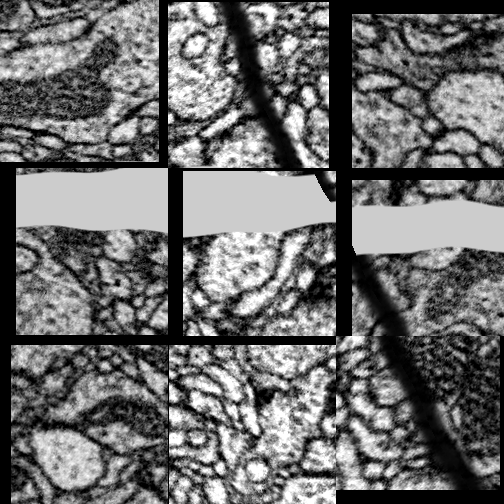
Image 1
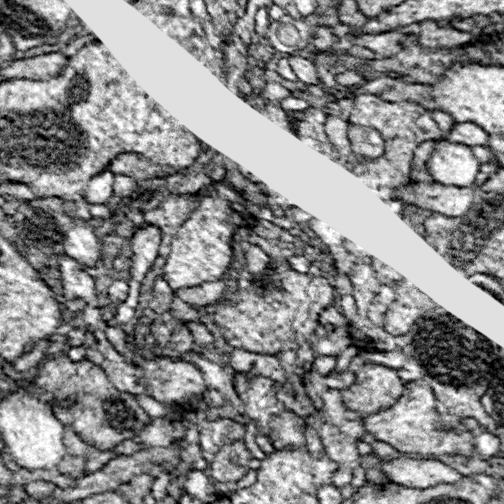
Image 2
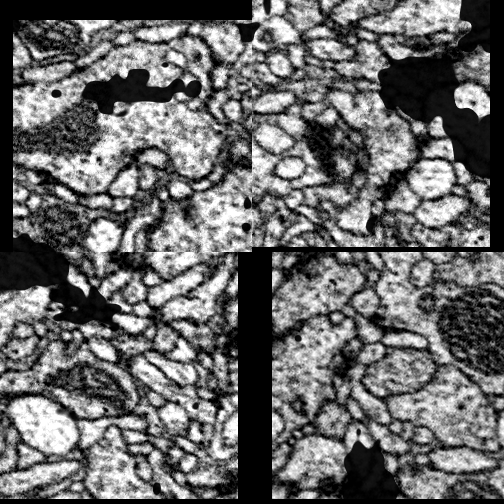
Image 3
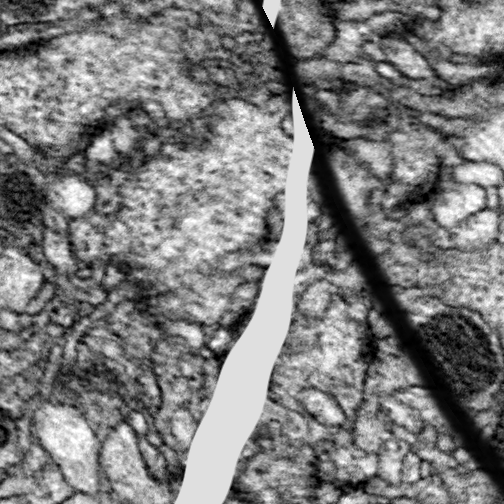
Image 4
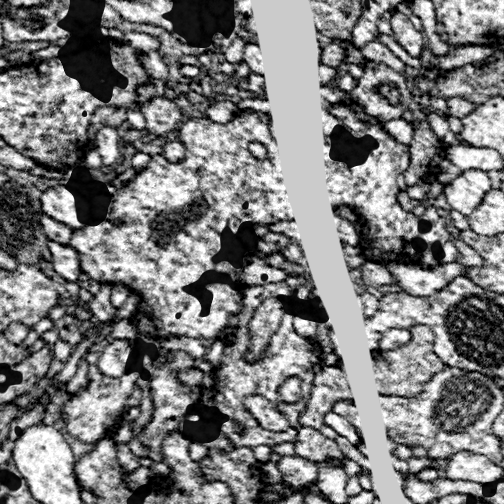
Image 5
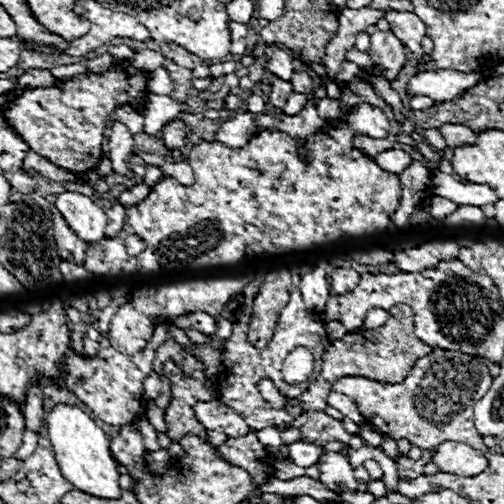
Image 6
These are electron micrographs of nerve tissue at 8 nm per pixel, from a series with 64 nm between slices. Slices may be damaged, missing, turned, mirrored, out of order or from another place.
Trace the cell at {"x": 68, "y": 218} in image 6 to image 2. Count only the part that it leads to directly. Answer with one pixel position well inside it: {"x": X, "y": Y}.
{"x": 83, "y": 246}

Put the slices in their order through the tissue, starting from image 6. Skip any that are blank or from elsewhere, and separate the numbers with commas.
6, 5, 4, 3, 1, 2

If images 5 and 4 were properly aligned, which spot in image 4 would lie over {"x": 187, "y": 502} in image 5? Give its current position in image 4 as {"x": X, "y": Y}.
{"x": 240, "y": 498}

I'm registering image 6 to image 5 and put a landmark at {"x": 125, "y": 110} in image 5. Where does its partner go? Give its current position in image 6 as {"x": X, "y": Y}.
{"x": 142, "y": 127}

